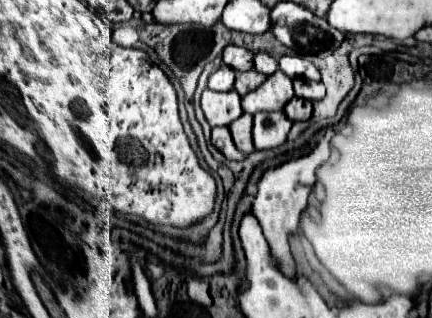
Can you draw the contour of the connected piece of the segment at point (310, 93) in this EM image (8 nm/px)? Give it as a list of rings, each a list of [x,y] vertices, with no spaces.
[[[295,78],[293,80],[295,86],[295,96],[297,98],[305,98],[305,100],[321,100],[325,96],[325,86],[323,82],[311,82],[305,78]]]

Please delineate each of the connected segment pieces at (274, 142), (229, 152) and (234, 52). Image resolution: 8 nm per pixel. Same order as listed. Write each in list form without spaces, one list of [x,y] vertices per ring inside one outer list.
[[[257,112],[253,124],[255,150],[271,150],[287,142],[291,120],[283,112]]]
[[[213,128],[213,138],[211,138],[213,146],[227,158],[227,160],[243,160],[245,156],[237,150],[237,146],[233,144],[231,132],[229,128]]]
[[[229,44],[223,50],[223,62],[227,66],[231,66],[233,70],[245,72],[245,70],[251,70],[253,68],[253,52],[247,50],[247,48],[239,48],[239,46]]]

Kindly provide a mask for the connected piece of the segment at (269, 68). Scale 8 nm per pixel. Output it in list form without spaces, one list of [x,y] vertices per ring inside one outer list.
[[[257,52],[257,54],[255,54],[255,70],[257,70],[257,72],[269,76],[269,74],[273,74],[277,68],[279,68],[279,66],[277,66],[277,60],[275,60],[273,56],[269,56],[267,52]]]

